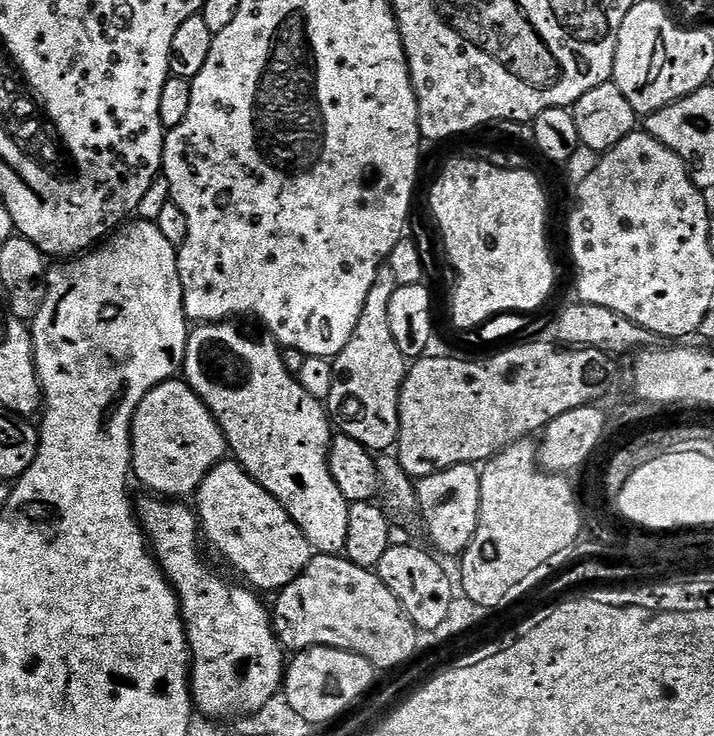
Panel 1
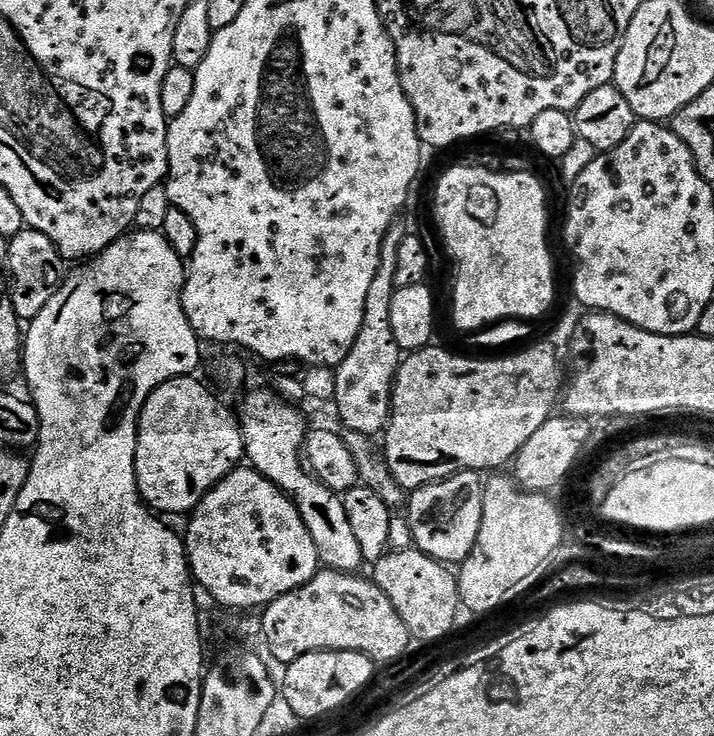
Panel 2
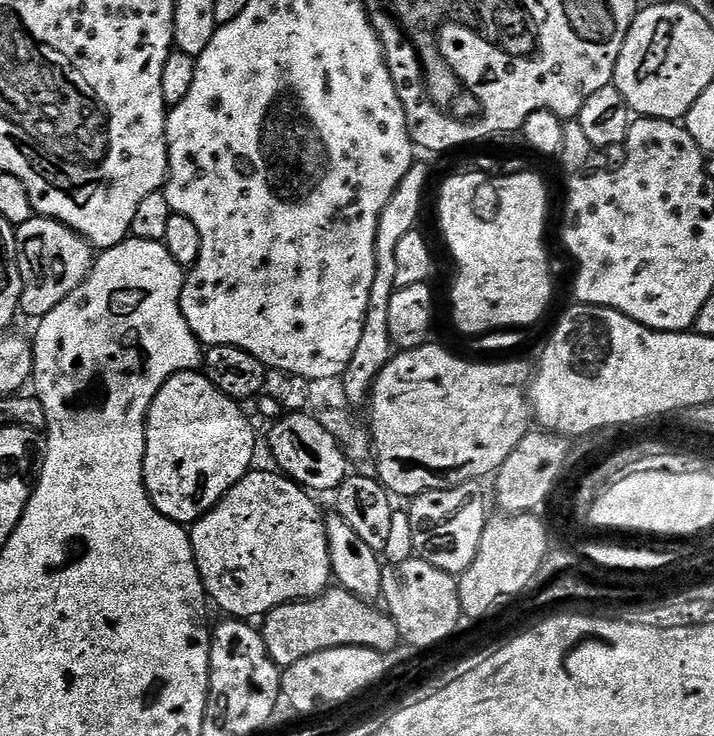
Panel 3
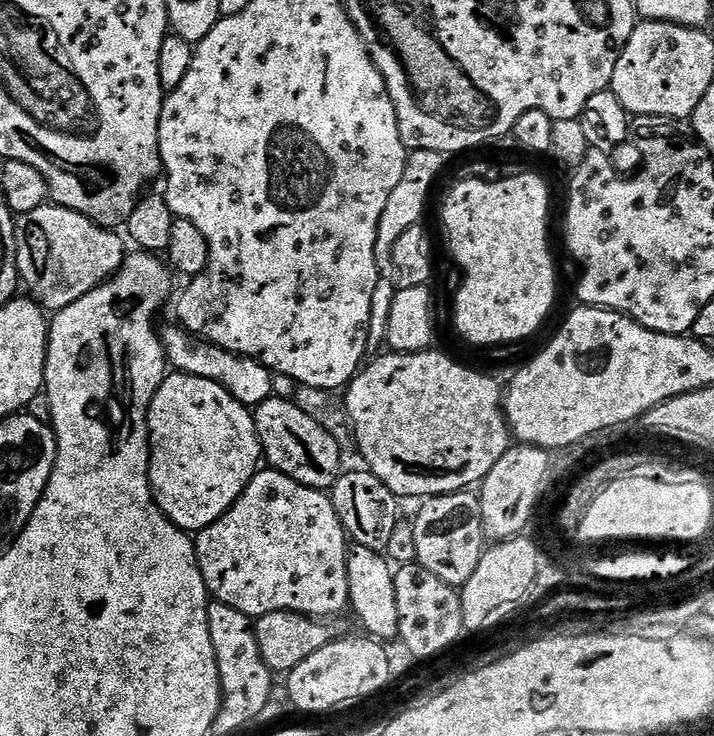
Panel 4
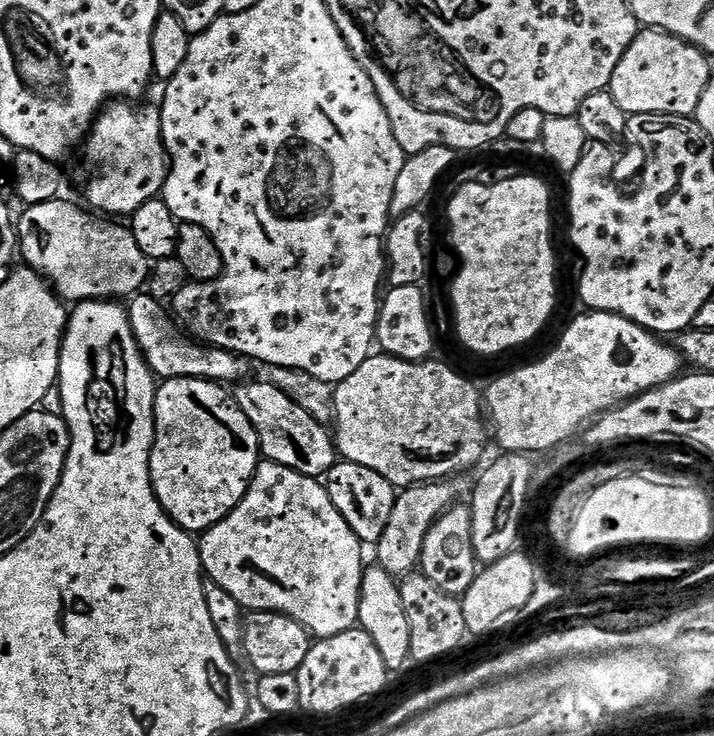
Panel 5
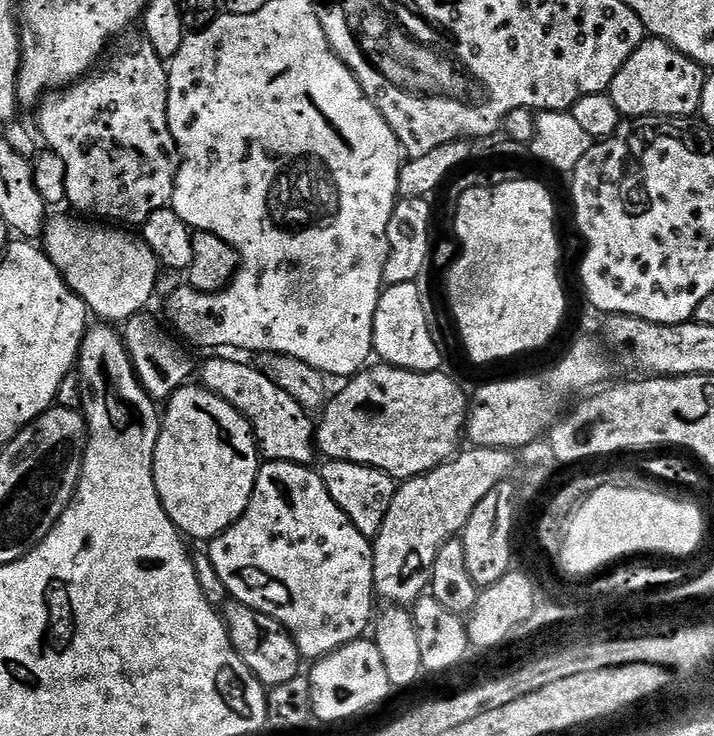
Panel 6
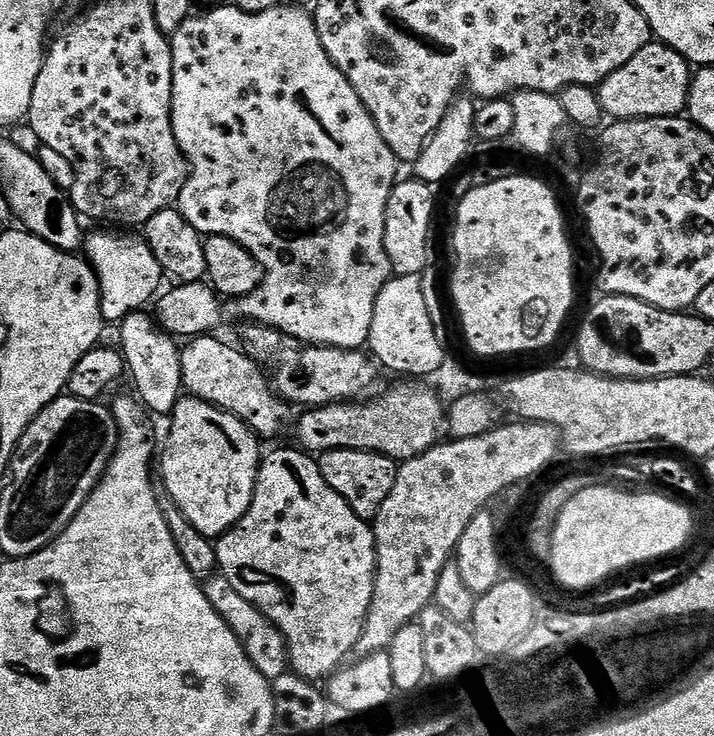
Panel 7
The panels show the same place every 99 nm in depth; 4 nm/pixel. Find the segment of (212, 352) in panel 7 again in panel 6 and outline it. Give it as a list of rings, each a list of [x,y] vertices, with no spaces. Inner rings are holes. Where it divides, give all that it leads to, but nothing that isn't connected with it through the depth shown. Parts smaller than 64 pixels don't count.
[[[220,354],[213,356],[216,356],[213,360],[206,361],[202,366],[199,365],[199,383],[214,394],[221,396],[226,402],[230,402],[230,406],[237,408],[252,423],[252,432],[256,436],[256,442],[263,459],[265,461],[285,460],[295,464],[311,465],[312,459],[317,459],[318,449],[316,447],[316,424],[308,409],[302,407],[298,402],[294,402],[294,398],[290,398],[290,394],[286,394],[286,390],[282,390],[273,380],[266,378],[266,374],[262,374],[251,364],[239,364],[235,358],[223,360],[220,357],[223,355]]]

